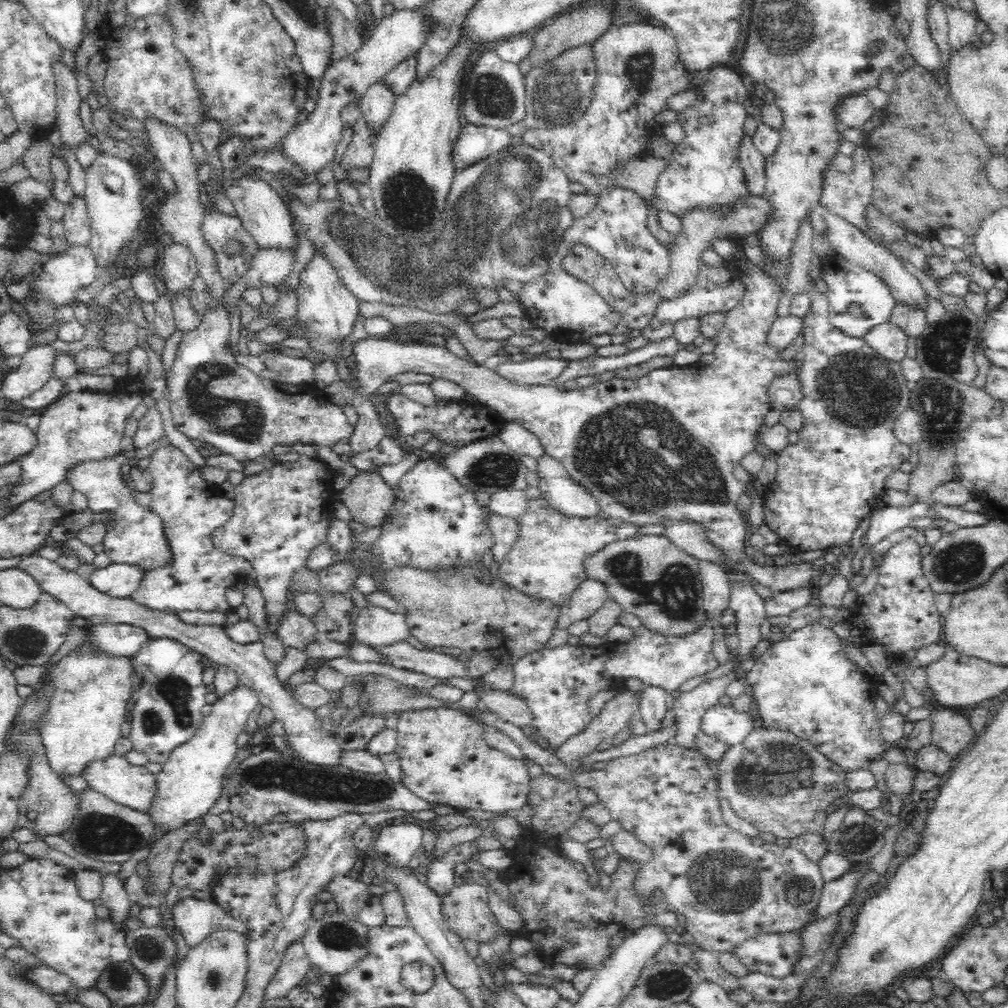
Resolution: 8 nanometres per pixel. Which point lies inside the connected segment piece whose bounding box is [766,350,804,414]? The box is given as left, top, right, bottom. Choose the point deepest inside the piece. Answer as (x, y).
(784, 391)

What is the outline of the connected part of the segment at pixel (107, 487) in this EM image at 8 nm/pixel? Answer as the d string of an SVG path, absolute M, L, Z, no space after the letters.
M124 454L114 455L110 458L86 459L84 462L78 462L74 466L68 467L64 474L64 481L68 482L73 490L78 490L87 497L88 507L92 512L109 512L108 528L101 543L104 548L103 552L108 555L110 561L114 564L136 565L138 569L142 569L142 572L146 573L174 562L174 548L166 538L162 519L152 513L149 507L138 504L132 495L133 490L126 486L122 472L120 472L120 467L126 462L127 458Z

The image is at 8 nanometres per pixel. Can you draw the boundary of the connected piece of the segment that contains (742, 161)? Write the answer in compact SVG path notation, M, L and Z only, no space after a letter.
M745 134L739 148L739 165L744 173L744 183L748 194L759 197L764 194L766 177L764 177L765 156L754 146L752 136Z

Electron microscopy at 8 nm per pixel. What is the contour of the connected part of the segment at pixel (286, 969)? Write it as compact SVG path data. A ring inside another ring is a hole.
M303 938L294 940L286 949L277 973L271 978L265 990L265 999L276 999L286 996L286 993L300 984L306 976L311 962L303 945Z

